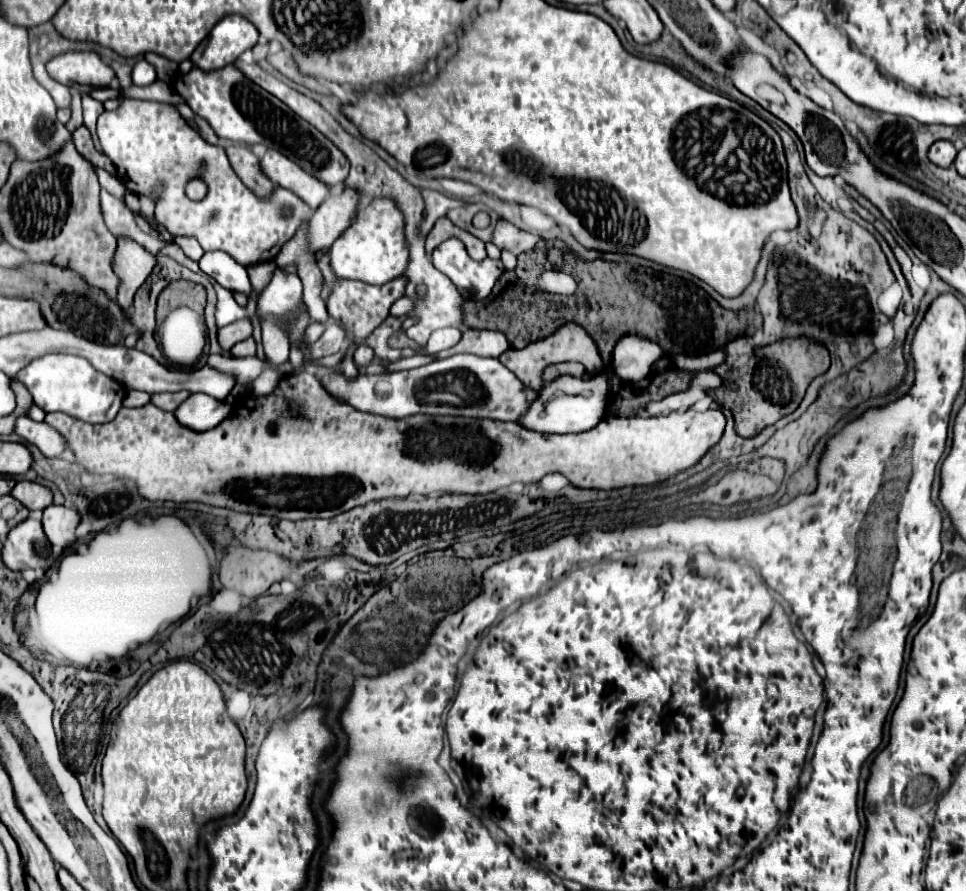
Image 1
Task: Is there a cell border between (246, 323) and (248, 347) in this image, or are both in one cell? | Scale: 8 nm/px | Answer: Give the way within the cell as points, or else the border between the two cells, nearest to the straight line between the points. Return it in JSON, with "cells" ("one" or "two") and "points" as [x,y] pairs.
{"cells":"two","points":[[231,350],[232,347],[236,345],[236,343],[239,343],[240,341],[243,341],[244,339],[247,339],[248,337],[252,336]]}

